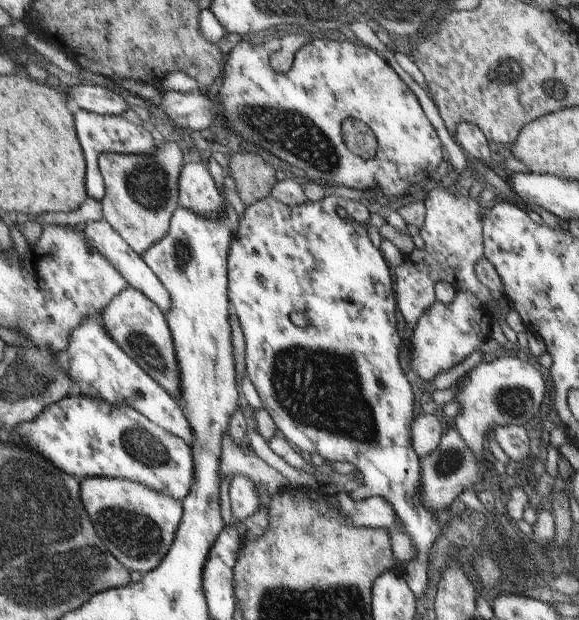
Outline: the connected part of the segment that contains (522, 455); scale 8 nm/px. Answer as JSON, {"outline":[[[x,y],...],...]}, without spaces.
{"outline":[[[495,426],[493,428],[494,439],[499,443],[501,449],[509,460],[514,462],[522,462],[526,465],[527,462],[532,462],[531,456],[531,440],[527,436],[525,427],[523,426]]]}

